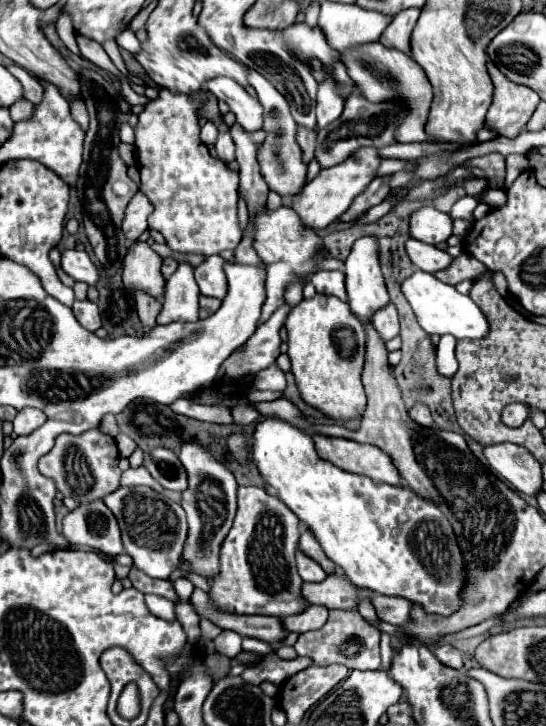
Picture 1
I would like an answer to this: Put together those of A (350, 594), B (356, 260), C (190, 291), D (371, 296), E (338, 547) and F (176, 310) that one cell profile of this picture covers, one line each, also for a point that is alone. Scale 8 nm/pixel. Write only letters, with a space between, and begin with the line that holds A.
A
B D
C F
E

